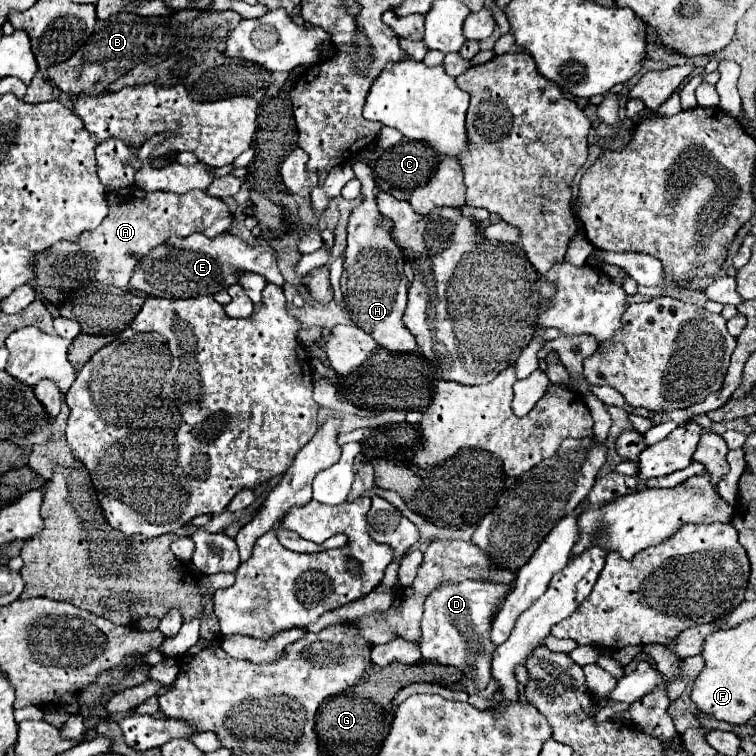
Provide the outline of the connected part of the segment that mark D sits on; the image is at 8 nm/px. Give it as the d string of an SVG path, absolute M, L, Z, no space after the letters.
M464 580L458 584L440 584L424 602L424 614L420 622L422 638L418 642L422 658L438 664L460 668L466 678L474 682L478 690L484 690L492 678L492 654L496 646L490 640L490 628L496 614L496 606L508 594L500 582Z

